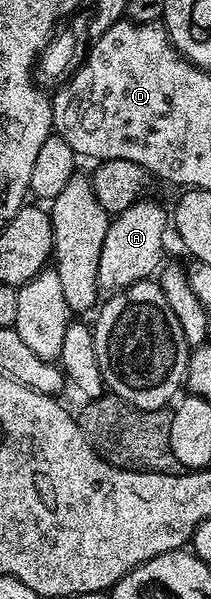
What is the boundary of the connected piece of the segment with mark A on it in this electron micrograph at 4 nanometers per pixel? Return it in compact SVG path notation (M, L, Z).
M148 200L135 201L126 207L126 211L115 214L109 220L106 240L102 242L102 256L98 258L98 283L101 290L125 289L139 281L149 280L161 268L165 260L164 232L170 229L170 213L158 202Z

